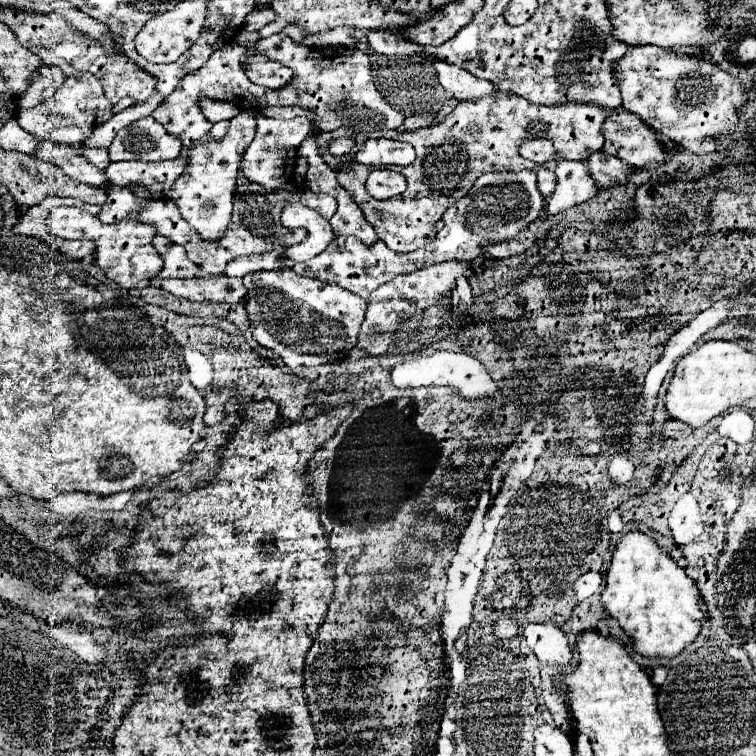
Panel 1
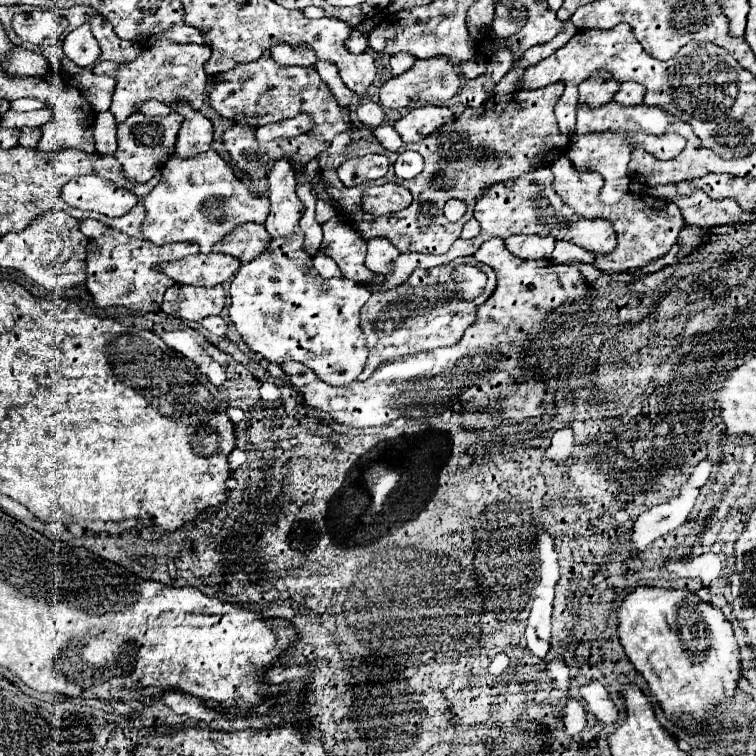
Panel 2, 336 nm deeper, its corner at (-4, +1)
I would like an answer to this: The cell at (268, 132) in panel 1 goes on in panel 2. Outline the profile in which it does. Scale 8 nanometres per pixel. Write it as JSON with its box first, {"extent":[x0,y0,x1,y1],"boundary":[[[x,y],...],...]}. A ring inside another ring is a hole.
{"extent":[230,156,370,386],"boundary":[[[284,156],[272,164],[272,168],[266,174],[268,182],[268,200],[270,200],[270,214],[264,222],[268,234],[272,236],[272,242],[262,256],[258,256],[252,262],[246,262],[236,272],[232,284],[230,284],[230,320],[234,322],[236,330],[242,334],[242,340],[248,348],[262,354],[268,362],[274,364],[286,364],[290,360],[302,362],[310,370],[314,370],[324,382],[334,386],[350,384],[358,378],[358,374],[364,368],[368,348],[364,334],[360,330],[360,308],[366,304],[370,292],[352,282],[352,280],[326,280],[318,276],[316,268],[312,266],[312,256],[304,252],[304,232],[300,232],[300,216],[302,216],[302,200],[296,196],[296,178],[294,178],[294,166]]]}

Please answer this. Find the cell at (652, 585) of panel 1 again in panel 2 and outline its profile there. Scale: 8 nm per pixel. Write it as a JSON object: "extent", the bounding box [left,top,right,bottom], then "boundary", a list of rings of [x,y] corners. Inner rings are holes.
{"extent":[618,588,740,720],"boundary":[[[634,588],[624,596],[618,608],[618,636],[626,656],[646,678],[650,692],[660,702],[664,714],[672,720],[678,720],[682,714],[690,714],[694,720],[704,720],[712,706],[732,696],[740,678],[740,650],[730,622],[720,608],[702,602],[694,592],[682,588]]]}

